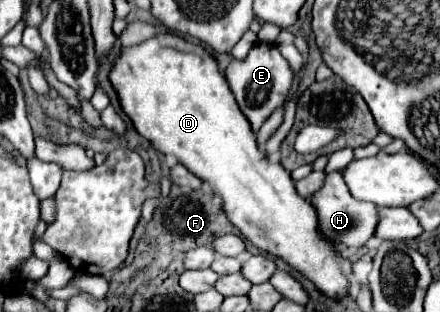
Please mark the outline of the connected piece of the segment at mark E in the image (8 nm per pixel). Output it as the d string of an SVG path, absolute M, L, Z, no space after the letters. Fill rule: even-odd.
M255 43L245 59L231 59L231 63L225 69L225 77L229 81L229 87L235 95L235 101L247 121L251 123L253 131L257 133L259 127L265 123L265 119L283 105L285 95L293 81L293 71L287 63L287 59L279 53L279 49L271 43Z

